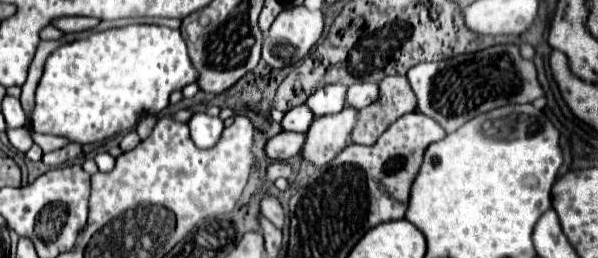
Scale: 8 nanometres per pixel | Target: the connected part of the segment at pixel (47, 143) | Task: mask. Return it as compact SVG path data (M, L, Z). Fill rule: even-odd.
M29 129L33 141L43 149L43 153L49 153L49 151L55 151L55 149L61 149L65 145L69 145L69 139L65 137L53 136L53 135L35 135L31 129Z

